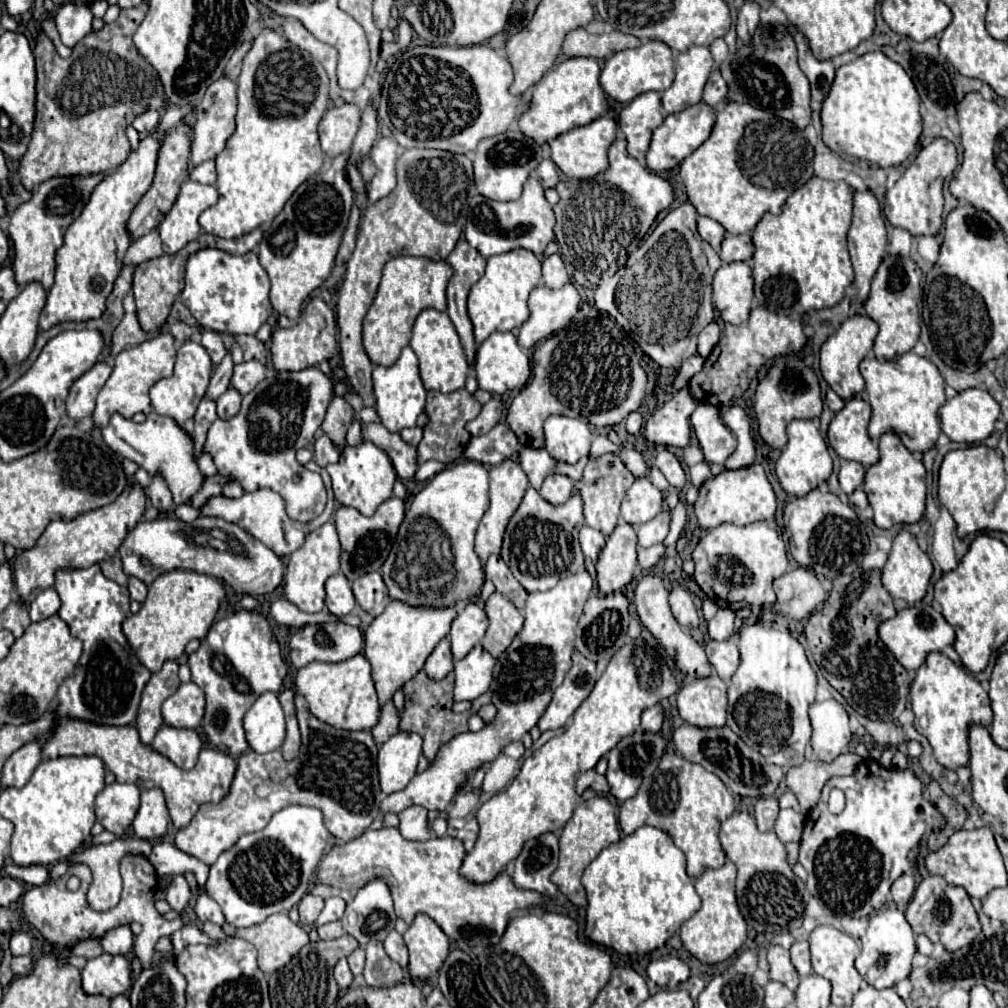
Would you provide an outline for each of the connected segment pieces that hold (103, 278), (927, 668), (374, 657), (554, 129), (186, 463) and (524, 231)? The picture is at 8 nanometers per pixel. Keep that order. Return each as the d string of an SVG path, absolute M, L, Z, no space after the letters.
M151 133L141 139L139 151L129 153L127 161L111 175L107 175L101 185L89 197L89 205L85 205L81 217L69 225L65 233L65 243L57 251L57 271L55 283L49 289L47 303L39 317L39 331L47 331L59 323L67 321L89 321L99 319L105 311L105 303L109 293L113 291L113 283L123 269L125 253L131 245L131 235L127 231L127 221L141 195L149 189L155 173L157 151L163 133Z
M929 653L925 663L917 669L915 681L911 683L911 705L915 713L915 729L927 737L933 747L935 759L947 767L955 769L969 763L969 747L967 747L967 729L969 723L989 725L993 719L993 711L989 705L987 691L979 685L979 681L967 675L961 667L957 667L943 653Z
M391 601L385 611L371 621L365 631L365 659L373 667L373 681L381 707L423 669L435 645L449 633L455 615L455 609L413 609L399 601Z
M573 57L555 65L543 75L535 85L529 109L517 119L519 129L525 137L533 139L537 145L545 145L575 127L587 125L589 121L601 117L607 111L605 93L599 85L599 65L591 57Z
M155 411L147 415L145 423L133 423L131 419L123 419L121 415L113 415L109 425L101 429L103 441L121 457L135 461L139 467L143 467L151 477L159 475L165 479L167 487L173 493L175 505L189 503L193 495L197 495L203 489L205 475L201 473L195 455L193 455L193 439L171 419L161 417Z
M531 175L523 187L523 195L517 201L501 203L501 201L481 197L479 193L469 197L465 239L469 241L469 245L479 249L479 253L485 259L491 255L507 253L511 249L519 249L519 247L529 249L533 255L541 257L547 243L553 241L553 225L555 225L553 207L547 203L543 195L543 187L537 181L537 177Z

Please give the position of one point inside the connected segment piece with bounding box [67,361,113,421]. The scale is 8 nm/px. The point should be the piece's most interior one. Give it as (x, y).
(81, 401)

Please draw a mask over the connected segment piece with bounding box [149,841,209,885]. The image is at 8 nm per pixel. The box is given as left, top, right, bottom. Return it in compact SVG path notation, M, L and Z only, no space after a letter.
M157 841L149 855L155 871L159 875L177 875L177 873L193 873L199 885L205 885L209 879L209 865L201 863L199 859L183 853L173 843Z

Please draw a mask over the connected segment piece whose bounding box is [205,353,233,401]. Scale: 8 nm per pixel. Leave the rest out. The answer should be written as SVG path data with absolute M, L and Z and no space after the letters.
M227 353L227 357L221 361L221 365L215 367L215 371L211 375L211 383L207 387L205 399L217 401L219 395L223 395L229 389L229 377L231 377L231 373L233 373L233 361L231 361L231 355Z

